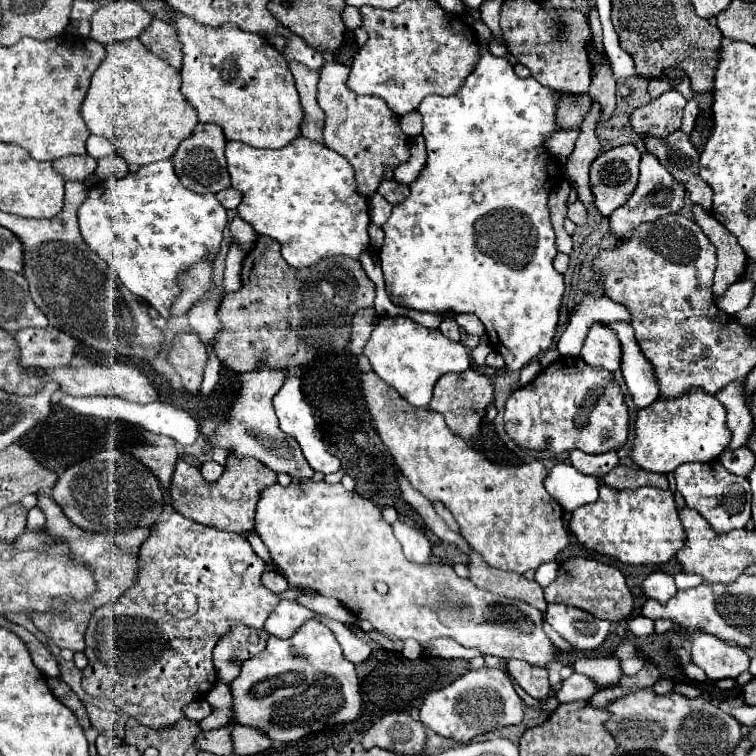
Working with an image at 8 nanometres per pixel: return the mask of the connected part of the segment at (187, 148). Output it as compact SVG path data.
M197 124L195 130L191 132L191 136L187 136L177 152L173 154L171 162L175 166L175 174L179 176L181 184L197 194L217 194L225 188L231 186L229 180L229 172L227 172L227 164L225 164L225 156L223 156L223 148L225 148L225 134L221 130L221 126L217 124Z

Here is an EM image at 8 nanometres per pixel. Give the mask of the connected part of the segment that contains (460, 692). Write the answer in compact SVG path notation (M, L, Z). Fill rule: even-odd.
M497 668L469 670L449 686L427 694L421 706L421 722L435 734L453 738L457 742L469 742L479 734L511 724L521 724L521 720L523 700L513 690L509 676Z

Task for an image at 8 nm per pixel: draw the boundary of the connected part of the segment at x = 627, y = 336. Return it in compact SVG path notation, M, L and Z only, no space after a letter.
M613 322L609 326L617 332L621 348L623 348L621 372L625 376L629 394L633 396L635 406L645 408L653 404L659 396L659 384L655 378L655 370L651 368L651 362L647 362L647 358L639 350L639 344L635 342L635 330L631 324Z

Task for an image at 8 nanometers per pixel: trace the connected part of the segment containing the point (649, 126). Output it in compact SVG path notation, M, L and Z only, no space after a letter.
M671 90L649 104L637 108L631 114L631 126L641 134L651 134L657 138L665 138L669 132L679 130L681 126L681 116L687 100L683 94Z

